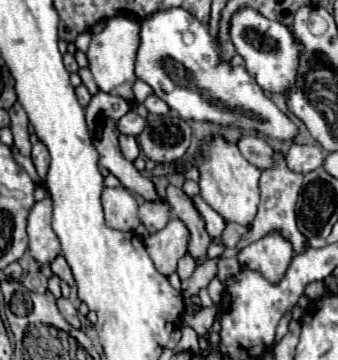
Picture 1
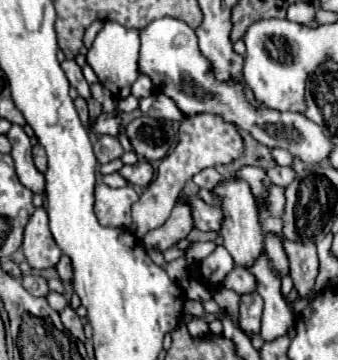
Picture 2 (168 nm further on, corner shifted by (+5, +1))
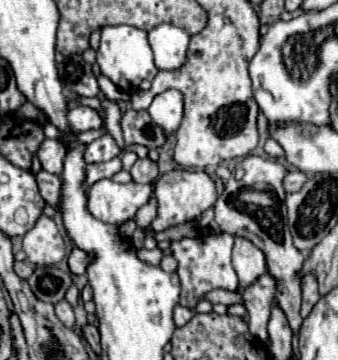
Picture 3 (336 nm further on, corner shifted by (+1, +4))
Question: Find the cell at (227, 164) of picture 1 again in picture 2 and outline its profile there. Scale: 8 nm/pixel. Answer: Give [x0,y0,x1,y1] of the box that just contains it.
[217,178,263,268]

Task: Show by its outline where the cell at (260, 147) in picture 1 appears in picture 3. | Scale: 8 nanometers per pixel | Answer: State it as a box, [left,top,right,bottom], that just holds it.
[283,169,307,193]

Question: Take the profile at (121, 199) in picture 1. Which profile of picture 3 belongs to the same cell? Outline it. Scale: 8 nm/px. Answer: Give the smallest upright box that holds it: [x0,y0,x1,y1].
[89,179,151,225]

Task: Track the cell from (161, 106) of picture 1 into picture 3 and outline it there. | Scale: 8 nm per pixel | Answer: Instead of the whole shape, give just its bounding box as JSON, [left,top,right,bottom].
[147,89,183,133]

